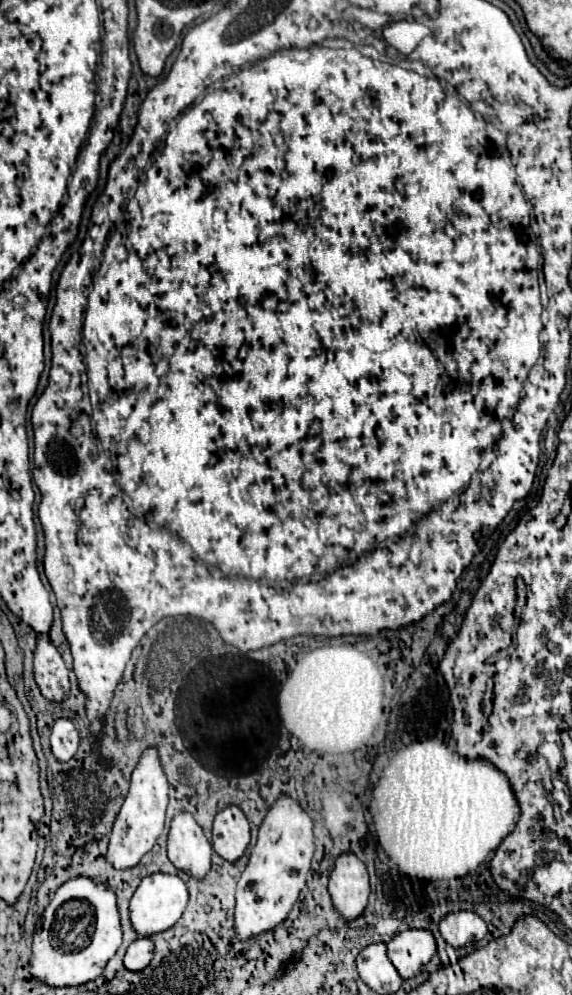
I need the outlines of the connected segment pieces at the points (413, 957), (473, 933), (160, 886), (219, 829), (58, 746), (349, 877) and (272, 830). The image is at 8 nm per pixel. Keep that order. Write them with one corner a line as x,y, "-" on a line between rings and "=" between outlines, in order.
427,929
403,931
387,943
387,955
403,979
417,975
421,967
431,961
435,951
435,937
=
455,911
455,913
447,913
441,919
439,931
449,945
465,947
469,943
483,939
487,935
487,925
473,911
=
153,873
141,881
141,885
131,897
129,911
131,911
133,929
137,931
139,937
149,937
153,933
165,931
181,919
187,903
189,903
189,891
181,877
169,875
169,873
=
229,805
215,815
213,849
225,861
237,861
249,845
249,823
237,805
=
57,719
51,731
51,751
59,761
69,761
79,747
79,731
73,721
=
343,853
335,859
329,877
329,893
335,909
347,919
357,919
369,899
369,875
365,863
355,853
=
281,795
267,811
257,845
237,883
235,929
237,937
249,939
277,927
293,909
313,859
313,821
309,813
289,795

